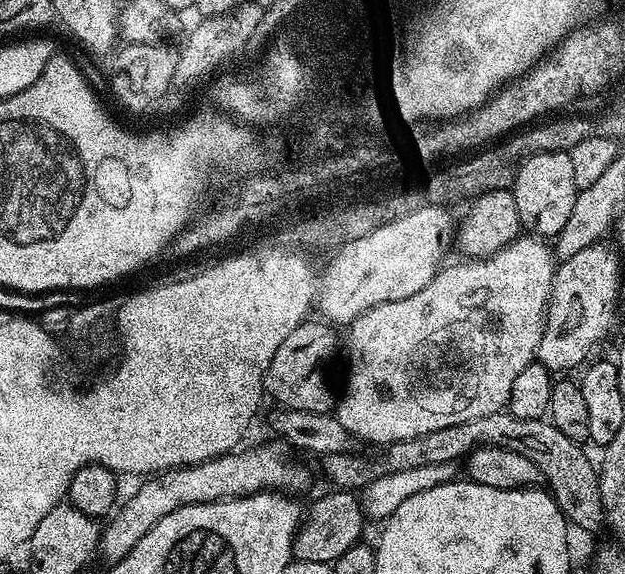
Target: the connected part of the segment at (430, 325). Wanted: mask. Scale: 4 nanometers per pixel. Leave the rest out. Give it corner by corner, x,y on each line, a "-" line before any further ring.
520,236
487,258
467,258
462,261
440,268
433,280
429,280
429,284
421,288
421,292
413,292
413,296
405,296
405,300
389,300
385,304
377,304
361,312
361,316
350,322
350,329
355,329
355,386
349,387
340,398
338,395
333,415
351,436
356,439
359,437
363,442
373,442
375,446
384,446
401,440
416,439
417,436
465,423
466,420
498,414
508,405
510,390
517,376
524,372
527,365
536,361
547,320
547,303
551,301
551,285
557,269
557,259
552,247
538,236

